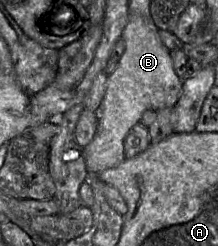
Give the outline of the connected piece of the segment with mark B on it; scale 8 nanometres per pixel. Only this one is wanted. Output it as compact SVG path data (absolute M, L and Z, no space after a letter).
M129 16L122 33L125 51L116 70L108 76L105 93L97 110L98 126L93 139L84 147L89 173L113 168L124 159L124 139L148 110L173 108L182 93L183 80L176 74L171 51L162 43L159 29L151 17Z

